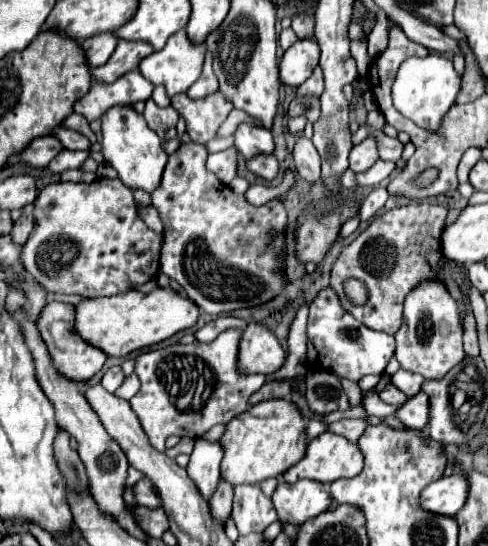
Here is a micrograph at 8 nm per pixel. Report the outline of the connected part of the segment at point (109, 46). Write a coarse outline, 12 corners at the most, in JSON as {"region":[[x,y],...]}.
{"region":[[112,31],[82,41],[92,69],[104,65],[118,41]]}

